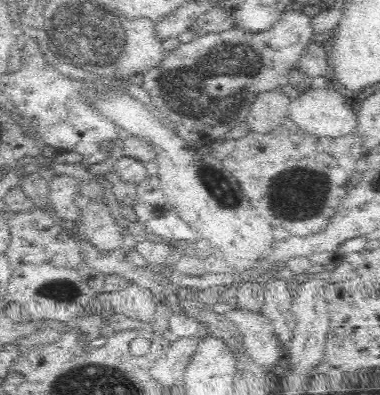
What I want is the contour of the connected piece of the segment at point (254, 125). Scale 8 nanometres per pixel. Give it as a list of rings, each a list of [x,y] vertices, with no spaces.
[[[279,89],[259,94],[246,118],[250,132],[267,135],[279,128],[287,117],[290,102]]]

